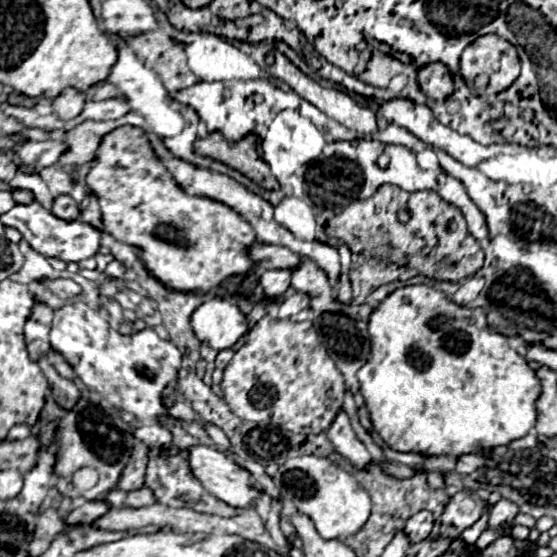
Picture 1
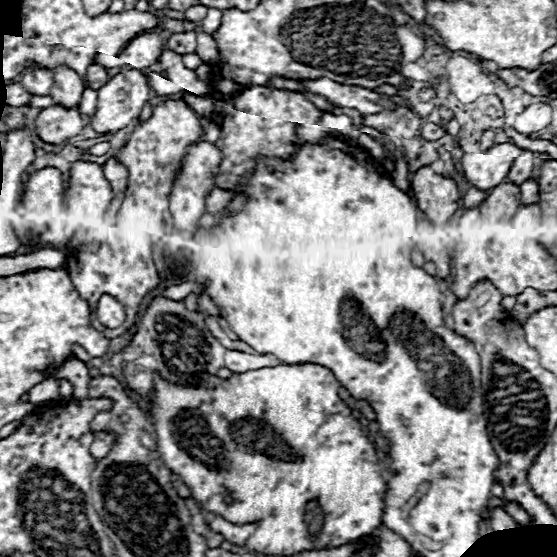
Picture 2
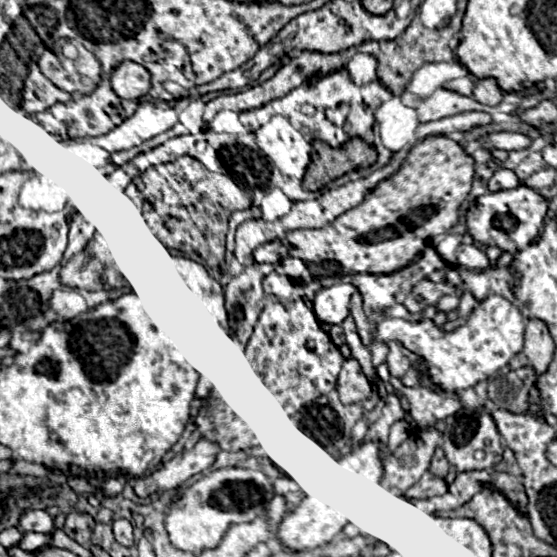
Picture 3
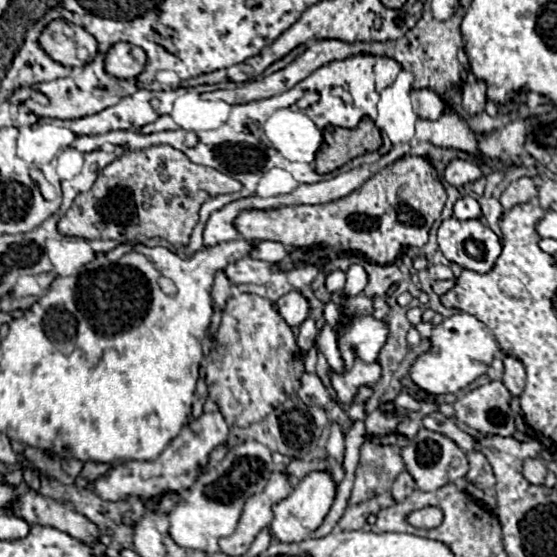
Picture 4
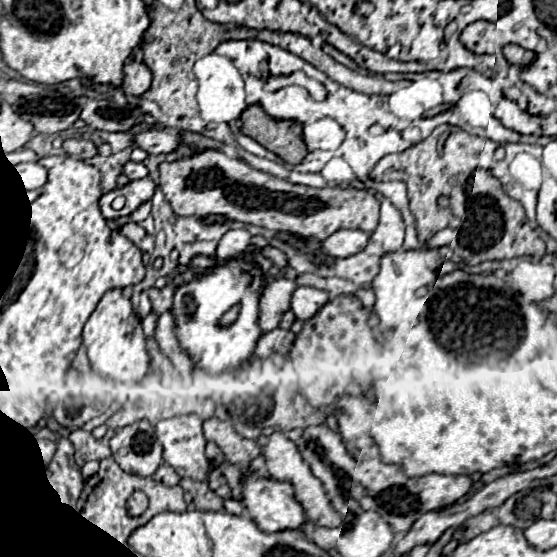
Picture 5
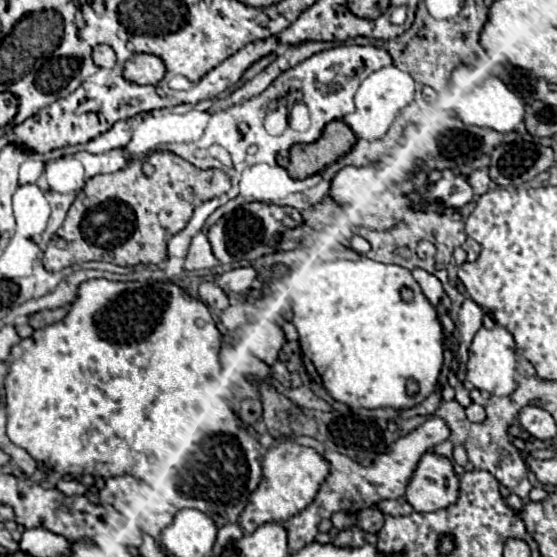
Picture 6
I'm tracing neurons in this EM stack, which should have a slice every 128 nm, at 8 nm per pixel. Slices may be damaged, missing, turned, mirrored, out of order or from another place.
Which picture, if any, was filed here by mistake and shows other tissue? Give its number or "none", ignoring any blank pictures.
2

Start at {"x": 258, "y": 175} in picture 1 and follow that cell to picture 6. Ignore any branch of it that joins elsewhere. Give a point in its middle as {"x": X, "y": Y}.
{"x": 337, "y": 139}

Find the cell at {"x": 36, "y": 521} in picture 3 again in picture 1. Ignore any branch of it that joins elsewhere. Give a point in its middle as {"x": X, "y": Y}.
{"x": 500, "y": 515}

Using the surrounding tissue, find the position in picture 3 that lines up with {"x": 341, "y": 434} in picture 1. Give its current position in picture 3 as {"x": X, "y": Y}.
{"x": 203, "y": 447}

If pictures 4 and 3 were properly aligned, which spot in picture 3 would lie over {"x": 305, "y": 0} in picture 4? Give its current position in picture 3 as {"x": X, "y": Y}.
{"x": 289, "y": 8}

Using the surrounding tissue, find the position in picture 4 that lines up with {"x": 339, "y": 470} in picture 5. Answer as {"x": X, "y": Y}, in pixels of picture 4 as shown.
{"x": 227, "y": 488}

